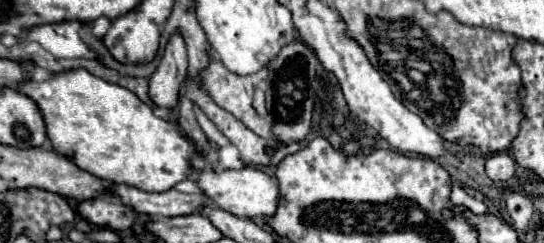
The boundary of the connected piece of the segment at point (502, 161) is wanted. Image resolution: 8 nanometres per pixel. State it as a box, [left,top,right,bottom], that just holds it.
[485,152,515,180]

